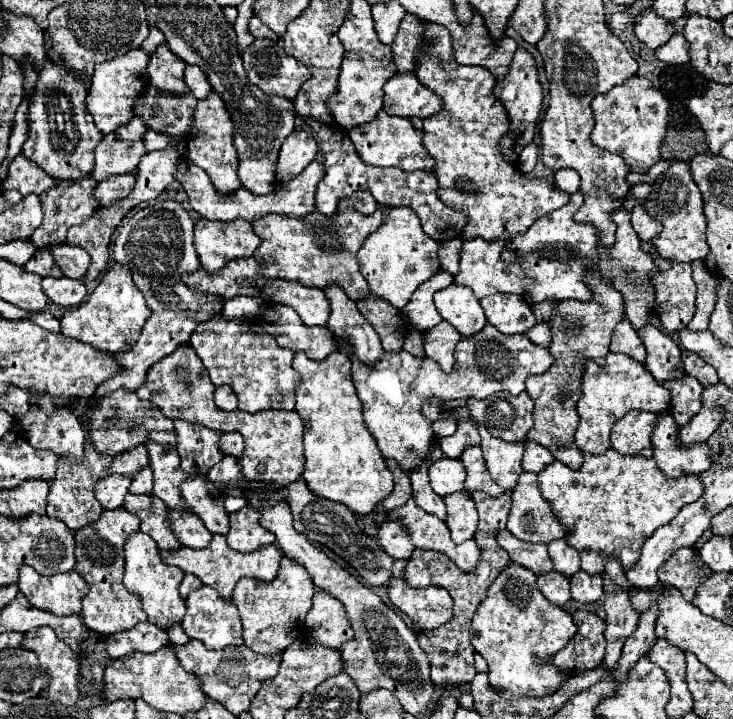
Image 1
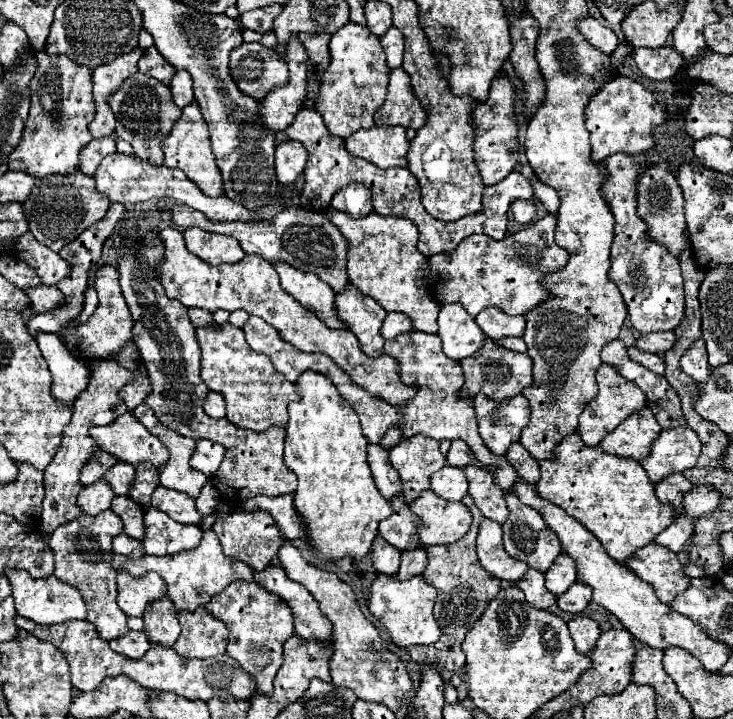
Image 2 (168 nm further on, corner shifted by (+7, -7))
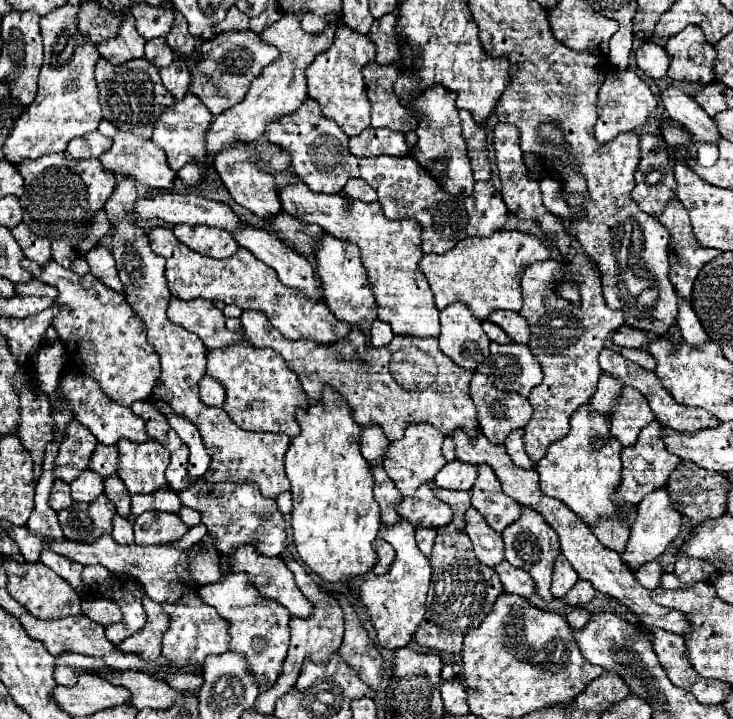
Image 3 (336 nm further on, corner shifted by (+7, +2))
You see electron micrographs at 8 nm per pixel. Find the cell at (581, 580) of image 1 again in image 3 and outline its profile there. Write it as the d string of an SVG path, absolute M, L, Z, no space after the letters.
M577 580L577 584L563 596L569 606L583 606L595 596L595 588L587 580Z

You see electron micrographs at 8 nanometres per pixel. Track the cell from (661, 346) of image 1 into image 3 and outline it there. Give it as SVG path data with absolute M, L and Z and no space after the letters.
M621 348L619 352L621 352L627 360L631 360L631 362L635 362L635 364L647 368L647 370L655 370L655 368L657 368L655 356L651 356L645 348Z

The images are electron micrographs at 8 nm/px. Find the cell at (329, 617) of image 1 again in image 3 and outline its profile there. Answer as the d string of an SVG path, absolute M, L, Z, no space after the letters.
M247 544L243 548L237 548L231 556L227 556L227 560L231 560L231 570L233 572L247 572L249 580L259 588L259 592L263 596L267 596L267 598L275 598L279 604L283 604L291 612L291 616L297 616L297 618L309 618L309 616L313 616L311 602L297 588L297 584L295 584L295 580L291 576L291 570L287 568L287 564L283 562L281 556L267 558L263 554L257 554L255 548L251 548L251 544Z

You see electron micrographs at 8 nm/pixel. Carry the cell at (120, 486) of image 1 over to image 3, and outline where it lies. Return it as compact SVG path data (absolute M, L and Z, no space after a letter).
M91 470L83 472L83 476L71 482L71 496L77 502L93 502L101 494L103 494L103 478L99 478Z

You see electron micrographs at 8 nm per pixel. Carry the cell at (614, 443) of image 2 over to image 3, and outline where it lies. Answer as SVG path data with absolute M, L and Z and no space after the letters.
M625 386L619 398L619 406L611 416L611 436L617 438L623 446L633 446L641 428L653 420L655 414L651 412L645 396L639 390Z

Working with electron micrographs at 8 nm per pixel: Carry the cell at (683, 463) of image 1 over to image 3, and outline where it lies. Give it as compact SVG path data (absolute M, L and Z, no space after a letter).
M659 488L655 492L649 492L637 506L637 520L631 526L631 538L627 542L627 552L623 554L623 562L631 566L631 570L635 570L641 564L657 558L679 536L681 524L683 524L683 514L675 508L675 502L671 500L669 490Z

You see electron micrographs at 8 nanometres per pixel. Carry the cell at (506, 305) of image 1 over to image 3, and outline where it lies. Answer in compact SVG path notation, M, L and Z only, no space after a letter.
M493 310L487 320L497 324L499 328L503 328L513 338L513 342L527 344L527 340L529 340L529 326L527 326L527 320L523 320L523 316L519 312Z

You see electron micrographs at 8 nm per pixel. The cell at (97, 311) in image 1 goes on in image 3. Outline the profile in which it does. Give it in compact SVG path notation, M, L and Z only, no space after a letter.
M95 246L85 254L87 264L91 266L91 274L95 278L99 278L99 282L103 282L105 286L109 286L111 290L123 294L123 284L117 276L117 268L115 268L115 260L113 254L103 248L103 246Z

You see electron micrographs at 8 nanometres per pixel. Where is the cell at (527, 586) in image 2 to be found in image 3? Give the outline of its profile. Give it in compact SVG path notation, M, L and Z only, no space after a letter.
M507 560L503 564L499 564L499 566L495 566L495 572L499 574L505 592L519 594L519 596L527 598L527 596L535 594L535 590L537 590L533 578L525 570L511 566Z

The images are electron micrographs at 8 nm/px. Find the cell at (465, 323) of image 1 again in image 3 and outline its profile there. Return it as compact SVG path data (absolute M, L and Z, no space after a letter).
M453 302L441 310L439 348L465 370L475 370L489 352L487 334L467 304Z

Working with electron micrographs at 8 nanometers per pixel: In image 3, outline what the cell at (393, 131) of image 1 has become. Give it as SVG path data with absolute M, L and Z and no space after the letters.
M365 128L359 136L349 140L351 154L359 158L367 156L407 156L409 144L403 132L393 132L389 128Z

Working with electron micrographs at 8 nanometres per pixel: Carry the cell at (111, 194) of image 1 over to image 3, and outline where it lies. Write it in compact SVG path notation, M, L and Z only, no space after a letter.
M119 132L113 138L113 146L103 156L99 156L99 162L105 170L113 172L117 178L131 178L137 184L143 184L149 188L167 188L169 190L173 186L173 180L177 178L177 172L169 166L167 156L163 154L163 150L159 146L155 146L151 140L137 138L129 132Z

